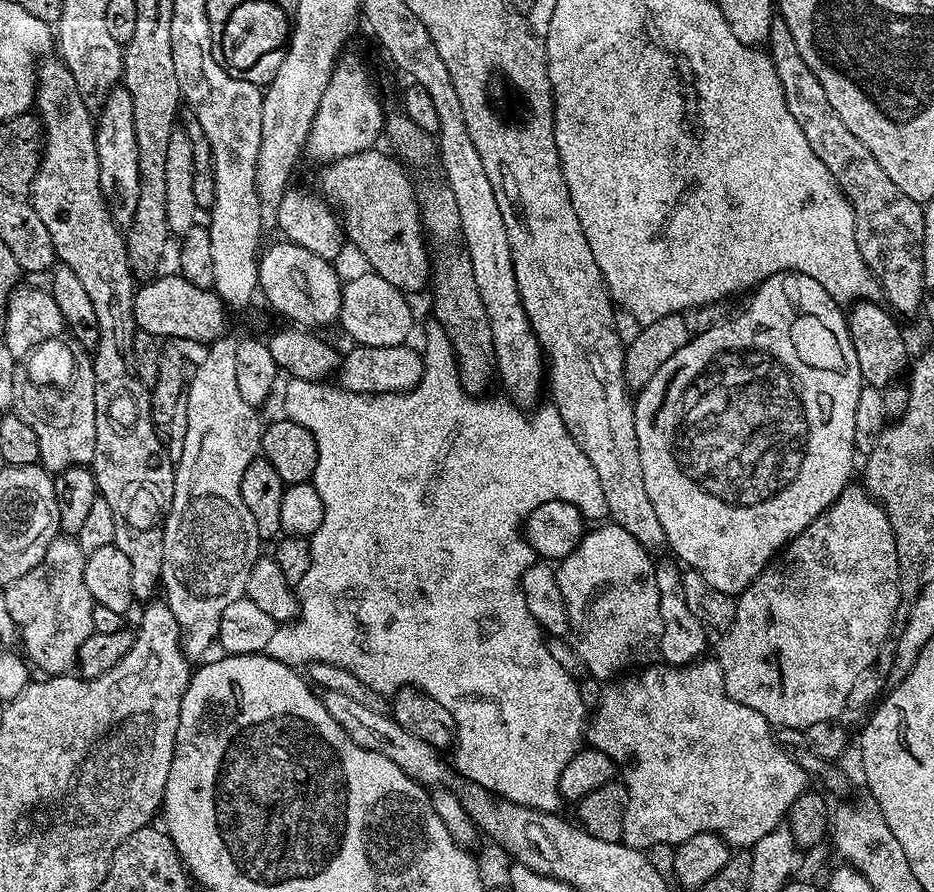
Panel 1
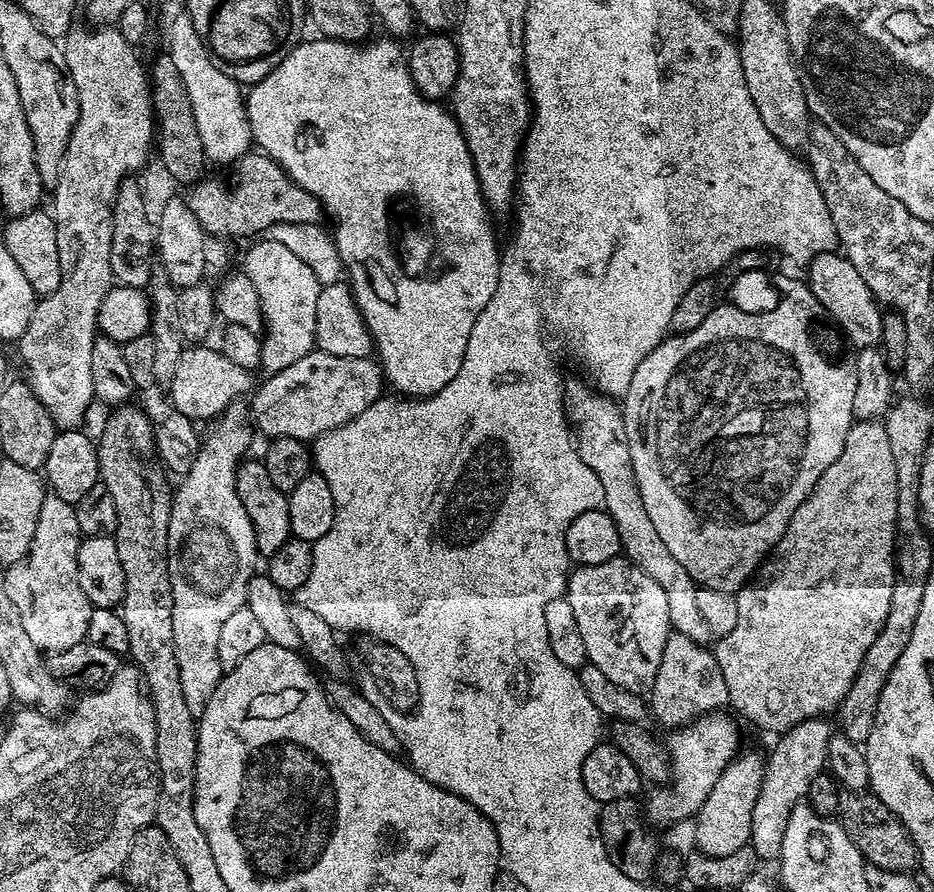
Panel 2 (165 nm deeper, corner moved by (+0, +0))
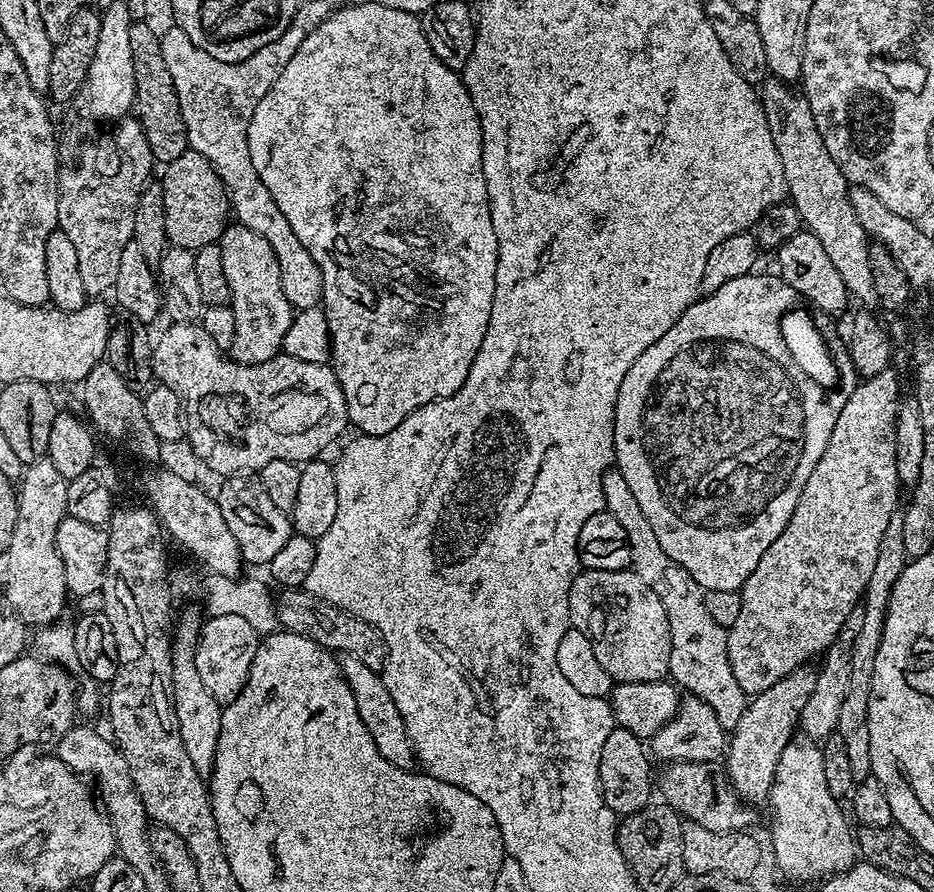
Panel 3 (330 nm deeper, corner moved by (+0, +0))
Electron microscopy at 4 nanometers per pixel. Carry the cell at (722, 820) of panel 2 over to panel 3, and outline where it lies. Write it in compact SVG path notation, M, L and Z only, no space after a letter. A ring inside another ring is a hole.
M812 666L794 670L786 678L774 682L774 686L770 686L770 690L762 690L762 694L751 697L745 703L742 718L738 718L735 729L726 744L728 781L732 784L732 789L740 795L741 800L753 806L759 805L759 800L762 802L768 800L768 791L772 788L776 767L782 758L782 750L786 750L786 746L791 744L797 735L802 710L806 707L806 698L810 698L810 690L814 690L816 673L817 669Z

